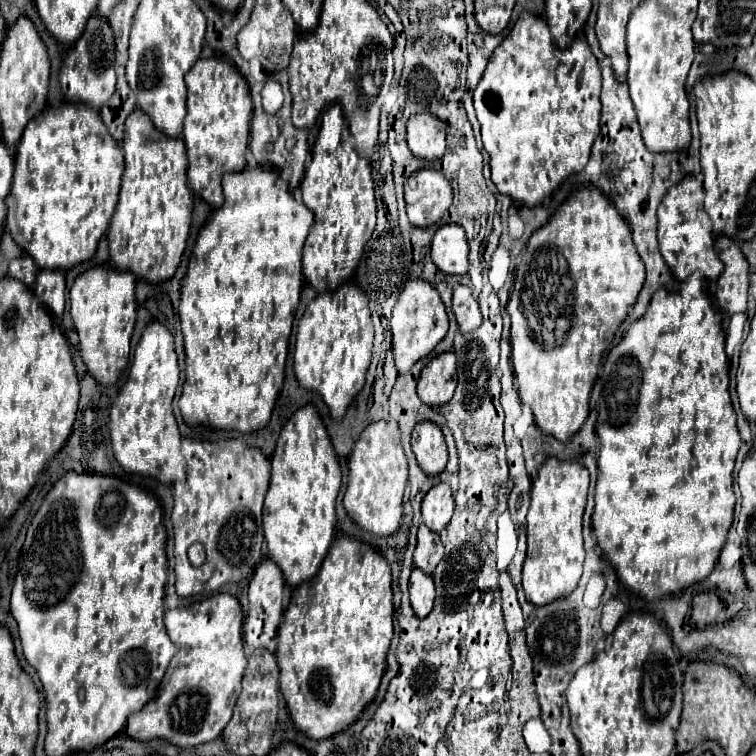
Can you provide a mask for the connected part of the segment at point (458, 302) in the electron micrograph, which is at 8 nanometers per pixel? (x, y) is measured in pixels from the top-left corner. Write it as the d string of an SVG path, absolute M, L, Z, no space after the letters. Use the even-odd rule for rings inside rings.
M457 286L453 290L453 314L461 332L471 332L481 326L483 318L479 312L479 304L467 286Z

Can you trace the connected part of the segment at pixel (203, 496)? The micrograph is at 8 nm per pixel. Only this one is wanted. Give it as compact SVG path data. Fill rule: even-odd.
M183 438L181 440L183 456L187 458L187 476L179 486L173 486L173 530L175 530L175 588L179 596L211 596L227 582L239 582L247 578L261 560L261 546L263 546L263 528L261 528L261 508L263 498L271 478L271 464L263 450L249 446L241 440L195 440ZM195 544L203 544L205 548L205 562L195 568L189 562L187 550Z

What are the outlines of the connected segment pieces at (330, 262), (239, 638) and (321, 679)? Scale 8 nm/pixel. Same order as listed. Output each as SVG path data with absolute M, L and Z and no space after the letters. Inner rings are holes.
M331 104L321 118L321 130L313 146L311 164L301 182L305 206L313 212L315 222L305 240L302 273L317 292L335 290L351 278L367 240L375 228L375 194L369 160L355 150L353 136L347 130L347 118L337 104Z
M229 592L217 594L217 598L219 598L217 602L215 602L215 596L209 600L203 600L201 606L197 606L197 614L195 614L195 604L185 606L185 608L173 608L165 612L165 628L167 628L171 642L177 646L177 654L171 658L169 668L155 696L143 706L141 712L135 712L127 718L125 732L131 738L135 740L165 738L181 748L189 748L189 746L199 746L199 744L219 738L219 734L223 732L223 726L227 726L227 722L231 720L233 706L239 698L243 672L247 668L247 656L245 656L245 644L243 644L243 632L241 632L243 610L241 610L239 600ZM217 606L219 606L219 624L211 624L209 616L215 614Z
M339 538L339 540L333 540L319 572L309 580L309 582L303 582L301 586L297 586L293 590L293 596L291 596L291 602L287 606L287 614L283 616L283 622L279 624L279 634L277 634L277 664L279 664L279 670L281 670L281 676L279 676L279 688L281 688L281 694L287 702L287 710L289 710L289 704L291 704L291 718L295 722L295 726L299 730L303 730L309 738L313 740L323 740L323 738L329 738L331 734L337 734L341 730L345 730L351 722L357 720L359 712L375 698L375 692L379 688L379 682L381 682L381 676L385 672L385 654L389 650L389 644L391 644L391 638L393 638L393 592L391 592L391 568L385 560L385 556L375 550L373 546L361 542L361 540L349 540L349 538Z

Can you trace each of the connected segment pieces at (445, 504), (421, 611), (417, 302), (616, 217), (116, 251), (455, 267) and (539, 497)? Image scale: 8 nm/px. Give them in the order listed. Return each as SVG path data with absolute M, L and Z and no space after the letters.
M447 484L433 486L421 506L421 522L435 534L441 534L447 528L447 522L453 514L453 494Z
M413 568L411 578L409 578L409 594L411 594L411 606L413 606L415 616L425 618L431 612L433 600L435 600L433 578Z
M411 278L405 284L405 290L401 292L393 316L391 316L391 326L393 326L393 354L395 354L395 366L399 374L405 374L407 370L413 368L415 362L425 358L447 334L449 322L445 314L445 306L437 294L437 290L427 284L425 280Z
M585 186L579 194L571 194L557 208L557 212L551 216L551 220L531 234L523 254L519 256L517 268L515 268L515 290L509 296L507 314L511 318L511 362L513 362L513 370L515 370L515 386L519 390L521 400L527 406L531 406L531 410L535 414L535 424L545 434L551 434L557 440L561 440L561 442L567 442L583 426L583 422L587 420L587 414L589 414L589 392L591 392L593 382L597 378L597 366L601 362L601 356L603 356L605 348L611 344L621 320L627 316L629 308L635 304L643 282L645 282L645 266L643 266L643 260L639 258L639 254L635 250L635 244L633 244L633 238L631 238L631 230L629 230L627 222L621 218L621 214L615 210L615 206L611 206L611 198L607 198L607 194L601 192L597 186Z
M135 108L127 118L123 154L125 172L119 202L107 230L109 262L117 270L129 270L149 282L169 280L181 262L191 228L193 202L187 186L185 142L167 138L143 110Z
M449 224L441 226L431 242L433 264L447 276L467 274L467 256L469 246L461 226Z
M547 458L539 468L537 478L533 480L531 508L527 514L527 558L523 564L523 588L525 588L525 596L531 604L543 606L543 604L553 602L555 598L571 594L581 578L583 558L585 558L581 530L583 530L587 488L589 488L589 470L579 460Z

